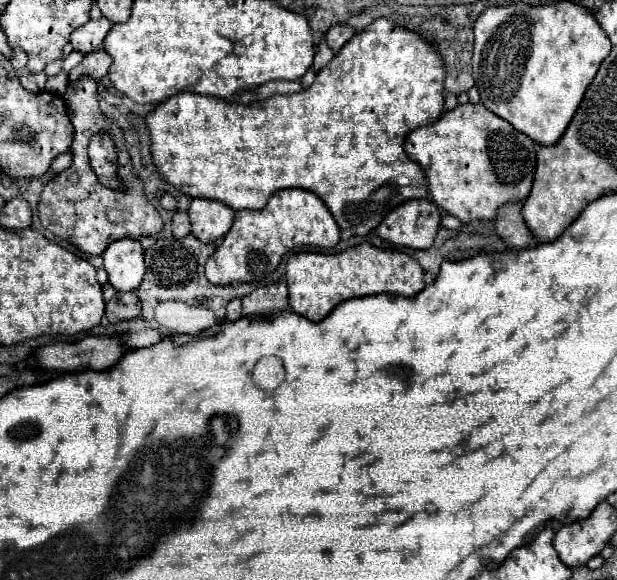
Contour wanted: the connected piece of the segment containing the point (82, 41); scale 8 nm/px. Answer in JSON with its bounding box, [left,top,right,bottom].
[70,18,112,54]

